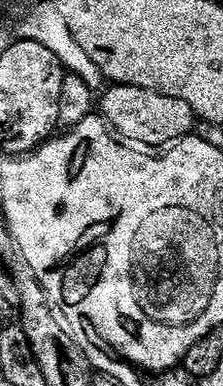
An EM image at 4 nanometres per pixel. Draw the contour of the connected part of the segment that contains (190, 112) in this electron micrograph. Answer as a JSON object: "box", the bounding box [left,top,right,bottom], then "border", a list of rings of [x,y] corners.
{"box":[101,86,197,149],"border":[[[108,86],[101,95],[101,115],[124,140],[147,149],[163,149],[174,145],[192,134],[196,130],[195,123],[197,124],[194,109],[185,101],[177,101],[177,97],[165,97],[140,87]]]}

